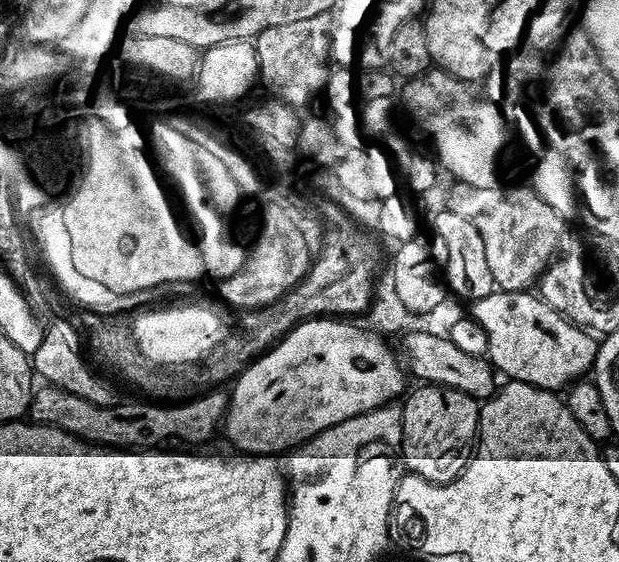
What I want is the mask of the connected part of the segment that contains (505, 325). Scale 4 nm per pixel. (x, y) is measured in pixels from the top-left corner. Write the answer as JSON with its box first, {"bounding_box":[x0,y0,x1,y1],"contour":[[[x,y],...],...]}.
{"bounding_box":[471,290,597,390],"contour":[[[494,290],[486,298],[471,301],[471,319],[481,324],[488,336],[487,359],[497,373],[505,372],[508,380],[521,380],[541,390],[567,389],[573,382],[581,379],[584,372],[596,363],[597,341],[580,325],[572,323],[568,317],[556,312],[545,300],[531,291],[502,292]]]}

